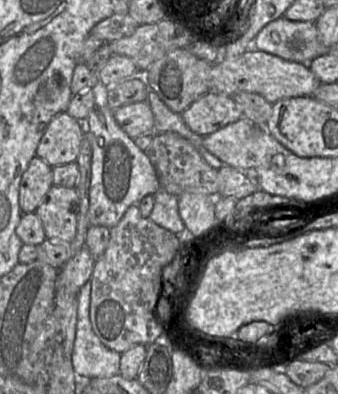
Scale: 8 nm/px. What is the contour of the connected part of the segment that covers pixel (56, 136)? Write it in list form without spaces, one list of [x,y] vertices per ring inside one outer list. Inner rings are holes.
[[[61,112],[50,121],[36,155],[51,167],[76,162],[83,138],[84,123]]]

